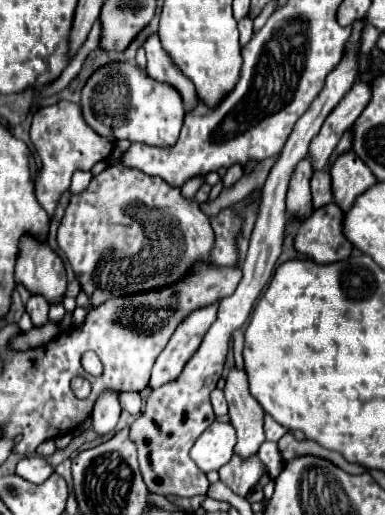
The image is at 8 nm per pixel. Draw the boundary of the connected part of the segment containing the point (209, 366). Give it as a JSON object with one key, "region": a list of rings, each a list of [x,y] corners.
{"region":[[[363,21],[353,23],[353,33],[347,41],[341,63],[327,75],[325,87],[321,89],[319,97],[315,97],[315,101],[309,105],[309,109],[303,113],[303,117],[299,117],[299,121],[295,123],[295,129],[291,131],[285,147],[281,151],[281,157],[277,159],[275,167],[271,169],[271,173],[269,173],[269,177],[267,177],[267,181],[261,189],[259,217],[257,217],[257,223],[255,223],[255,229],[253,229],[253,235],[251,235],[251,243],[249,243],[245,263],[241,267],[243,279],[241,279],[237,291],[231,297],[227,297],[219,303],[215,323],[205,333],[205,337],[203,337],[199,349],[195,351],[195,355],[187,361],[179,379],[151,391],[151,395],[147,397],[147,403],[143,407],[141,417],[131,425],[131,437],[135,437],[137,451],[139,451],[141,475],[143,475],[145,485],[149,487],[151,493],[165,495],[165,497],[169,497],[169,495],[193,497],[193,495],[205,495],[207,493],[209,481],[207,481],[205,473],[189,457],[189,451],[191,451],[193,443],[199,439],[199,435],[215,419],[209,395],[223,375],[223,365],[225,365],[225,359],[227,359],[231,335],[233,335],[233,331],[237,331],[247,321],[257,297],[261,295],[263,287],[269,283],[273,269],[275,269],[275,263],[281,255],[283,231],[285,231],[285,223],[287,223],[285,193],[287,193],[287,181],[291,177],[291,169],[297,165],[299,159],[303,159],[307,155],[311,139],[319,133],[327,115],[337,107],[337,103],[343,99],[343,95],[347,95],[347,89],[351,89],[355,79],[357,79],[363,27],[365,27]]]}

